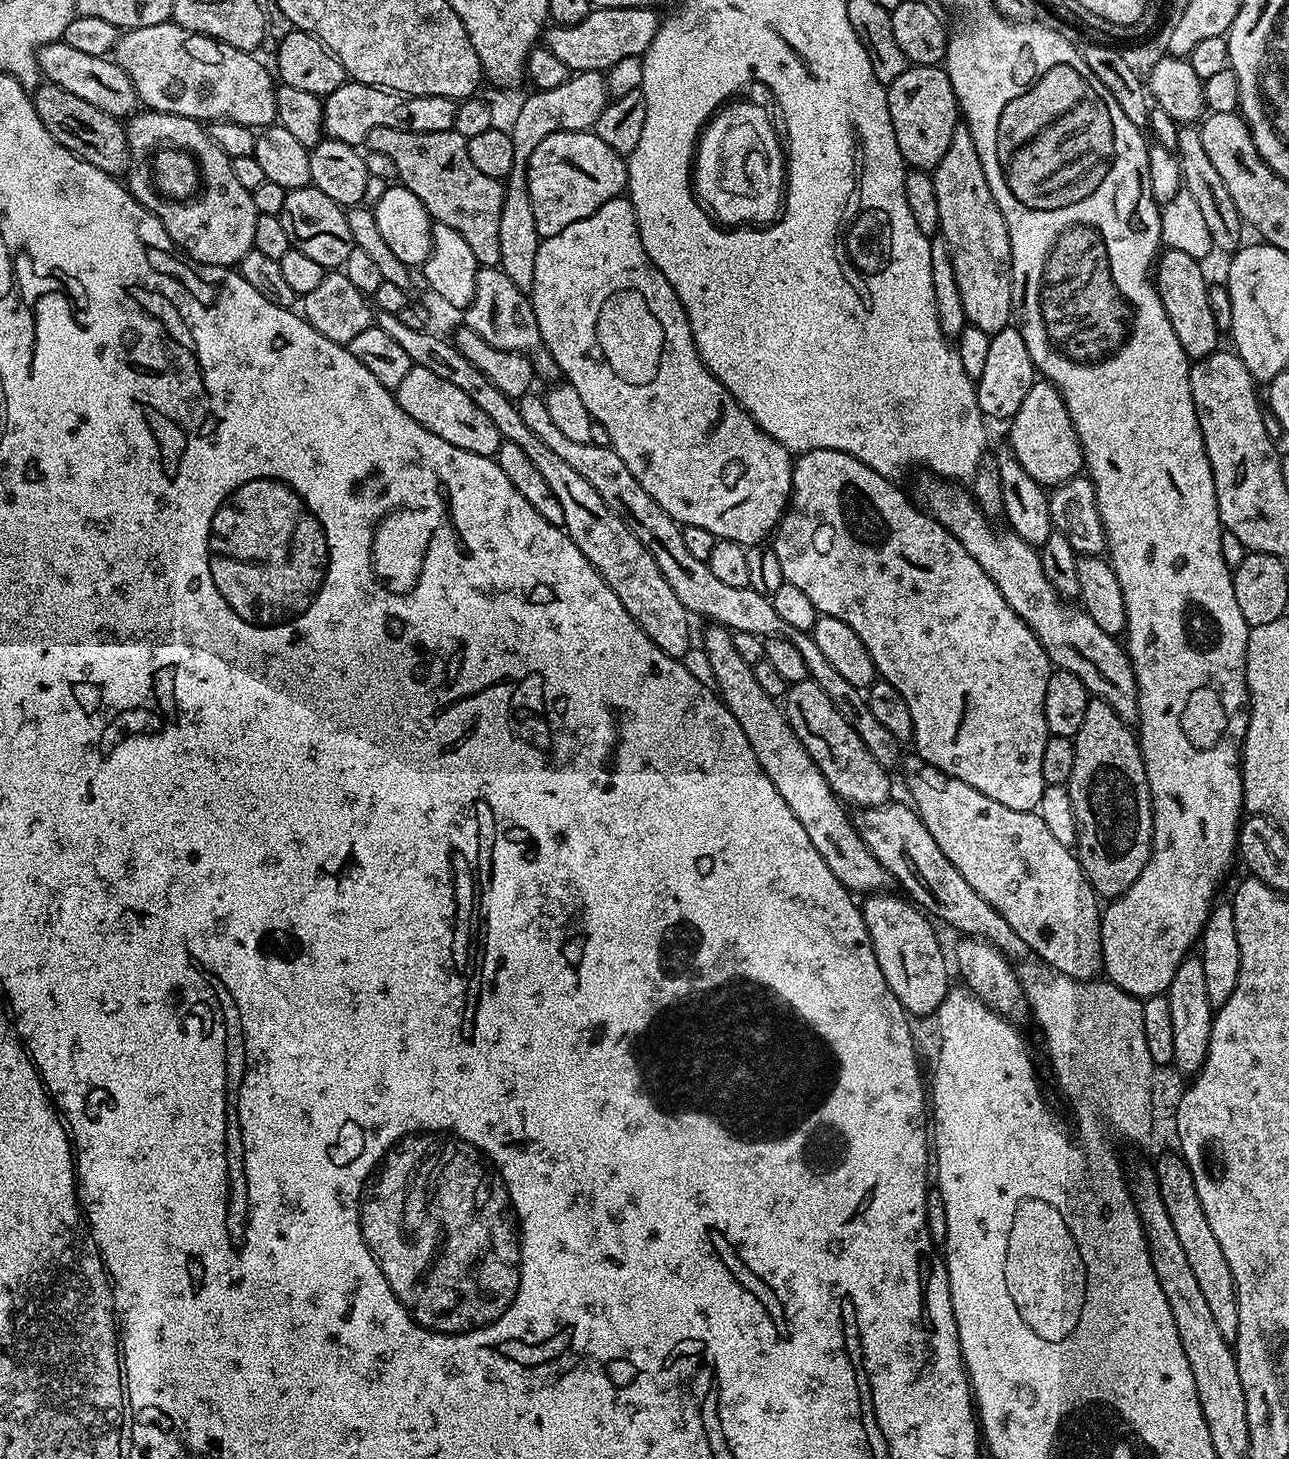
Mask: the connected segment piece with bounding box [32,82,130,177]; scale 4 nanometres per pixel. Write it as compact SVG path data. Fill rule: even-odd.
M47 82L35 89L32 105L38 110L38 118L42 118L42 126L46 126L56 141L79 160L90 162L90 166L98 166L98 170L114 177L119 177L120 171L130 164L128 134L117 117L98 110L98 106L90 106L90 102L70 94L70 90L62 90L62 86Z

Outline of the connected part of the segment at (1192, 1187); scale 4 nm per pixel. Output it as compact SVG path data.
M1160 1156L1154 1163L1156 1181L1162 1194L1162 1202L1166 1206L1166 1214L1170 1214L1170 1222L1174 1222L1174 1234L1178 1234L1178 1243L1182 1245L1186 1259L1190 1261L1190 1270L1194 1279L1206 1297L1206 1306L1210 1306L1210 1314L1222 1338L1235 1341L1238 1334L1238 1302L1236 1301L1236 1283L1230 1270L1230 1262L1226 1262L1226 1254L1222 1246L1218 1246L1218 1238L1214 1238L1214 1230L1210 1230L1210 1222L1200 1205L1196 1193L1196 1183L1191 1170L1186 1166L1183 1156Z

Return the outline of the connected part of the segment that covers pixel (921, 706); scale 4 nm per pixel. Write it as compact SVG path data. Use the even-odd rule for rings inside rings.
M842 450L799 453L792 466L792 499L771 541L772 548L778 554L778 562L782 565L784 583L803 590L810 597L810 602L814 602L820 616L833 616L846 622L846 626L850 626L850 630L862 638L862 646L866 646L877 673L890 681L898 694L906 698L906 706L910 706L910 718L914 722L912 740L916 744L915 755L942 770L947 776L966 782L966 786L974 786L974 790L986 794L986 798L994 798L994 802L1010 806L1010 810L1037 811L1045 786L1042 778L1042 750L1046 750L1050 735L1044 713L1046 682L1053 674L1054 665L1046 650L1042 650L1030 626L1026 626L1026 622L1014 614L1006 598L1002 598L1002 590L998 590L990 574L986 574L986 570L982 570L982 566L978 566L978 562L966 554L966 546L962 546L962 542L958 542L958 538L954 538L954 534L950 534L950 530L942 527L923 507L915 508L908 501L907 494L892 484L895 483L889 477L870 470L870 466Z

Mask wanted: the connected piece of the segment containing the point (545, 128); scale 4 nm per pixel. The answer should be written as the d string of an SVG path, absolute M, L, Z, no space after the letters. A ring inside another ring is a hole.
M577 72L569 75L562 86L554 86L554 90L533 91L520 104L516 117L512 120L510 135L514 142L514 164L504 184L504 201L502 202L502 218L498 220L498 250L500 262L498 267L526 294L531 293L534 282L534 258L538 258L538 246L541 236L534 223L534 206L530 206L530 190L528 189L528 163L530 154L550 134L561 131L565 127L564 120L576 120L575 131L586 132L595 129L602 110L609 102L608 81L599 72Z

